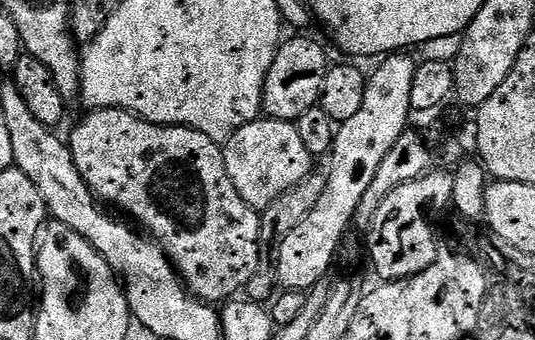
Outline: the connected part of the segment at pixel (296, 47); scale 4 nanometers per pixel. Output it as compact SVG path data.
M293 35L290 41L289 38L282 40L277 48L271 71L267 71L267 79L263 83L261 107L266 118L296 123L303 111L311 111L311 107L320 102L323 79L327 79L331 58L319 42L305 36L309 35Z

